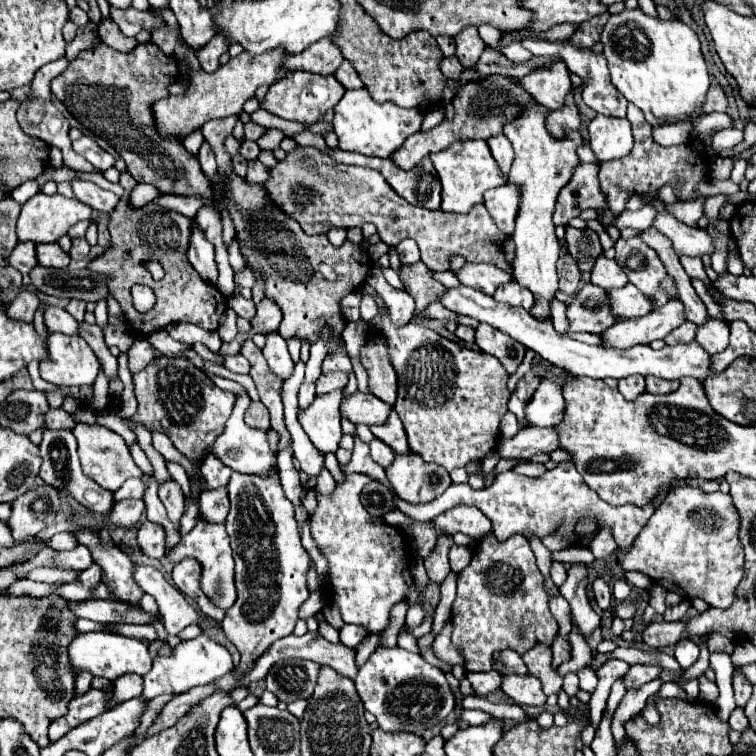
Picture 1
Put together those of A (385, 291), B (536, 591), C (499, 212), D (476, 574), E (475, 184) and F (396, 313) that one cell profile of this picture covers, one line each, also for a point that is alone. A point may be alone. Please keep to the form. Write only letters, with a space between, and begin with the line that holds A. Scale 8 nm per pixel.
A F
B D
C
E

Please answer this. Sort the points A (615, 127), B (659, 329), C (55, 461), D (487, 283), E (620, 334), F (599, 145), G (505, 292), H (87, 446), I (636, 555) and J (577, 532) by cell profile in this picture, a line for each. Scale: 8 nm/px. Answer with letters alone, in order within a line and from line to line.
A F
B E
C
D
G
H
I
J

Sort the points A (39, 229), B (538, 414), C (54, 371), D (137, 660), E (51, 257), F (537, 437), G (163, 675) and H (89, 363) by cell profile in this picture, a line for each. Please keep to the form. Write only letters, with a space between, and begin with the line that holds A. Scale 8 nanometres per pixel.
A
B
C H
D
E
F
G

